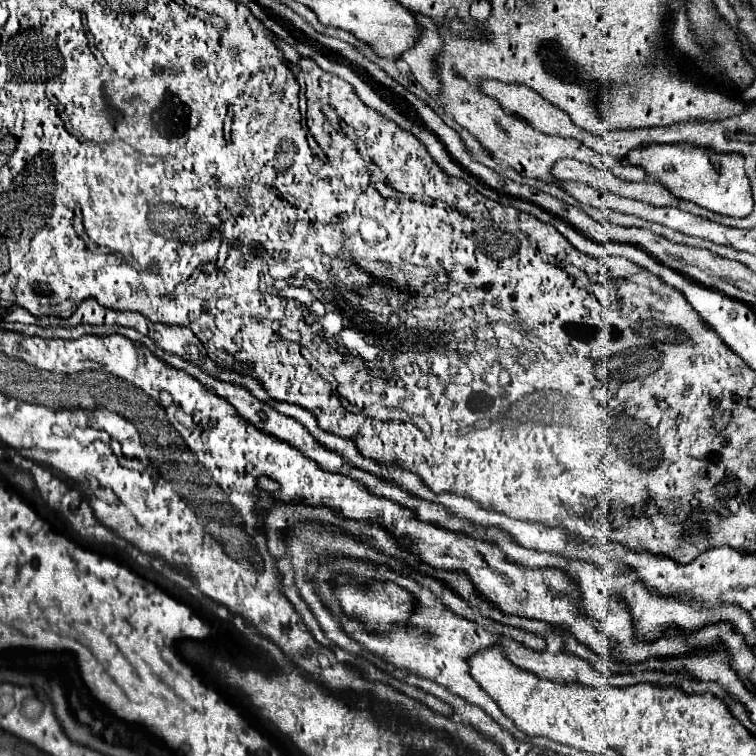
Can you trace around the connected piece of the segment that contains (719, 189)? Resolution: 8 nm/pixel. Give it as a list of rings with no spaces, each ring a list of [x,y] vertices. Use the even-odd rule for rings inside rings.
[[[649,145],[637,147],[627,155],[631,165],[639,165],[653,175],[677,199],[693,201],[713,213],[727,217],[747,217],[753,211],[751,185],[743,169],[739,153],[705,153],[705,149],[689,149],[689,145]]]

